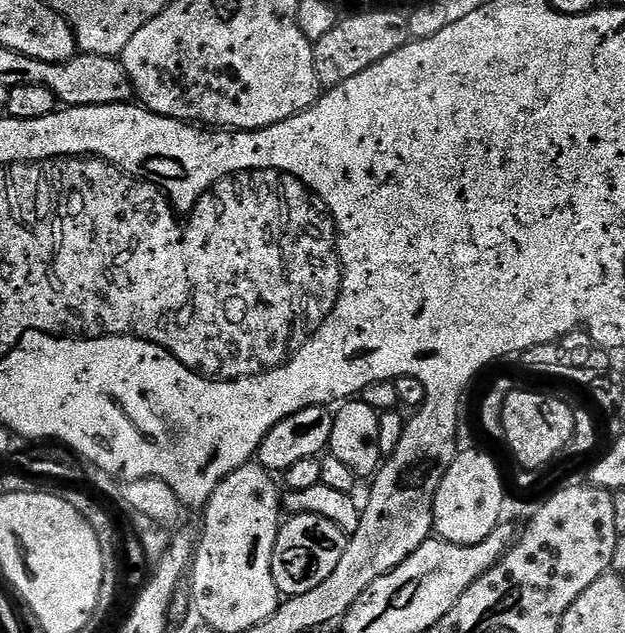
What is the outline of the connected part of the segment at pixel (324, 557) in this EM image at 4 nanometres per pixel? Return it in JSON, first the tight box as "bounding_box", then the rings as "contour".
{"bounding_box":[271,513,349,597],"contour":[[[310,513],[290,516],[277,533],[271,559],[278,594],[298,597],[307,595],[307,591],[315,591],[315,587],[319,587],[319,583],[323,583],[323,579],[327,579],[327,575],[331,575],[335,567],[339,567],[339,559],[343,559],[343,551],[347,551],[348,546],[349,537],[345,530],[335,527],[331,519]]]}

